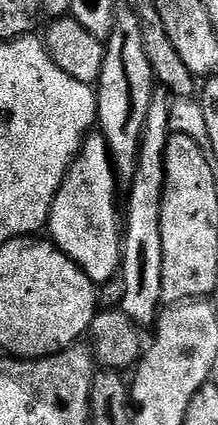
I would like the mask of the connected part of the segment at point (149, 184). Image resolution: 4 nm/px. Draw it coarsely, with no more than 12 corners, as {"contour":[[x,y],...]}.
{"contour":[[154,95],[123,214],[125,312],[163,308],[168,95]]}

